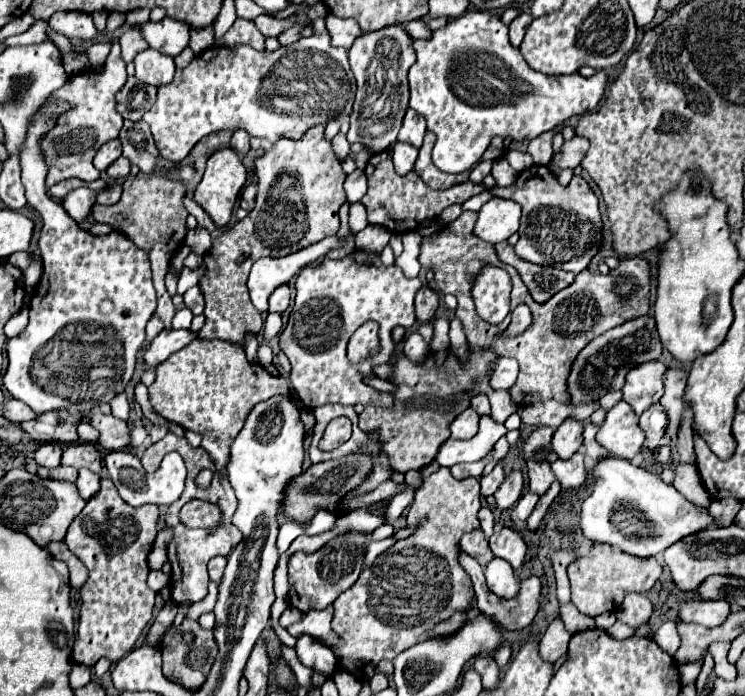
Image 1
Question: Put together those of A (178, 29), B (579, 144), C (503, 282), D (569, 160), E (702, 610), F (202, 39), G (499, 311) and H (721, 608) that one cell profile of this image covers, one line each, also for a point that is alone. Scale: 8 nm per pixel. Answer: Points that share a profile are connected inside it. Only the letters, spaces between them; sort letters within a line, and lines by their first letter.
A
B D
C G
E H
F

